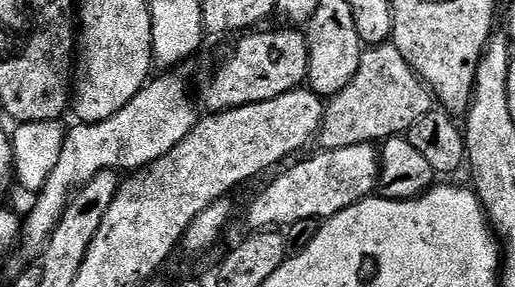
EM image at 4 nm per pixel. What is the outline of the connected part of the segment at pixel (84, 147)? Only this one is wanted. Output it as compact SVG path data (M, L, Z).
M161 75L158 79L157 76L150 78L144 89L130 103L123 105L123 109L119 109L119 113L115 113L115 117L107 117L107 121L98 123L74 122L74 127L70 126L66 130L63 153L59 153L59 165L55 165L51 177L47 177L45 188L36 192L34 199L37 200L34 201L29 216L27 214L24 216L19 240L19 255L21 251L22 257L29 259L25 261L33 261L44 252L45 247L49 244L51 233L59 225L65 208L69 205L71 196L86 183L91 182L98 173L103 170L136 173L150 167L152 163L159 161L167 153L171 153L171 149L175 149L175 145L179 145L179 141L183 141L183 137L187 137L187 133L191 133L198 118L199 111L197 112L193 108L193 103L189 100L189 95L185 92L184 81L176 79L173 75Z

